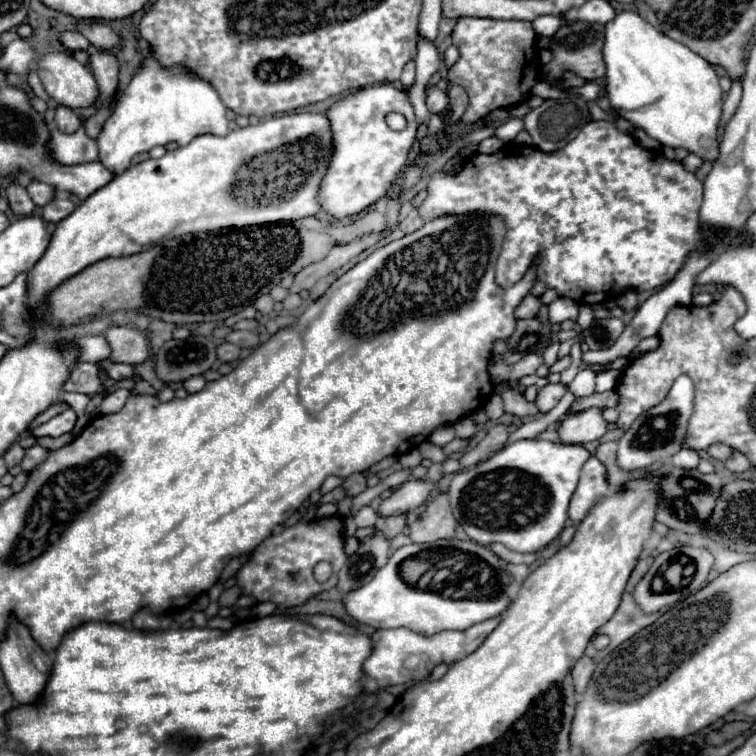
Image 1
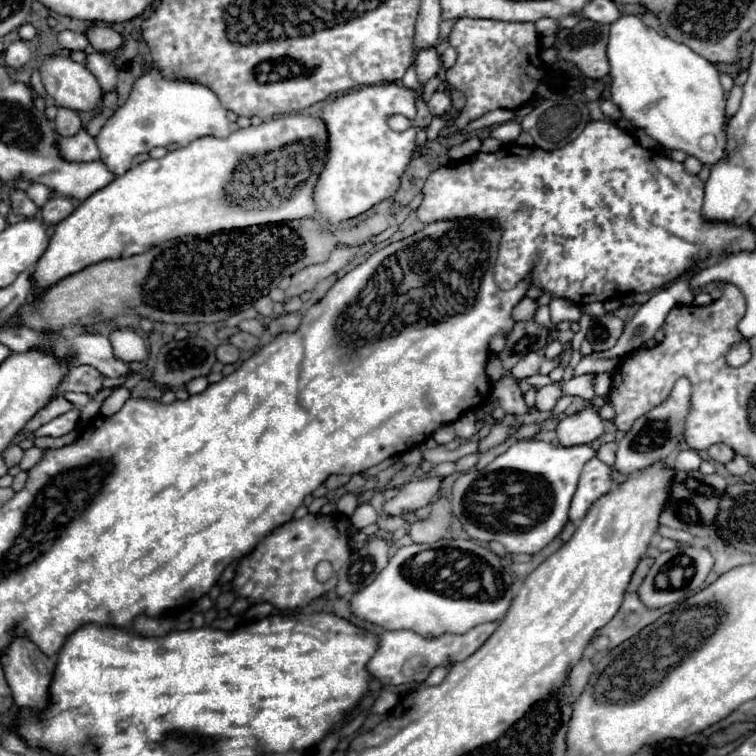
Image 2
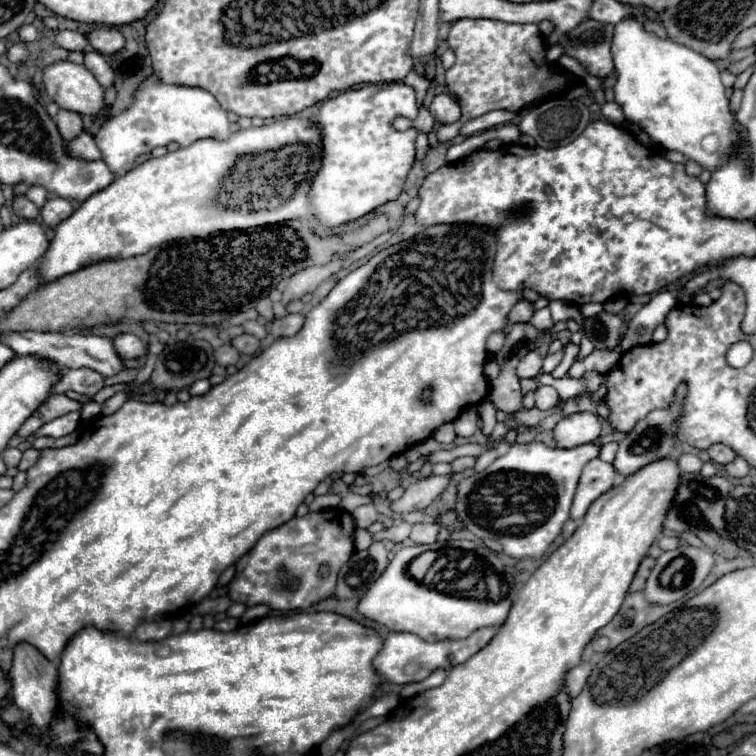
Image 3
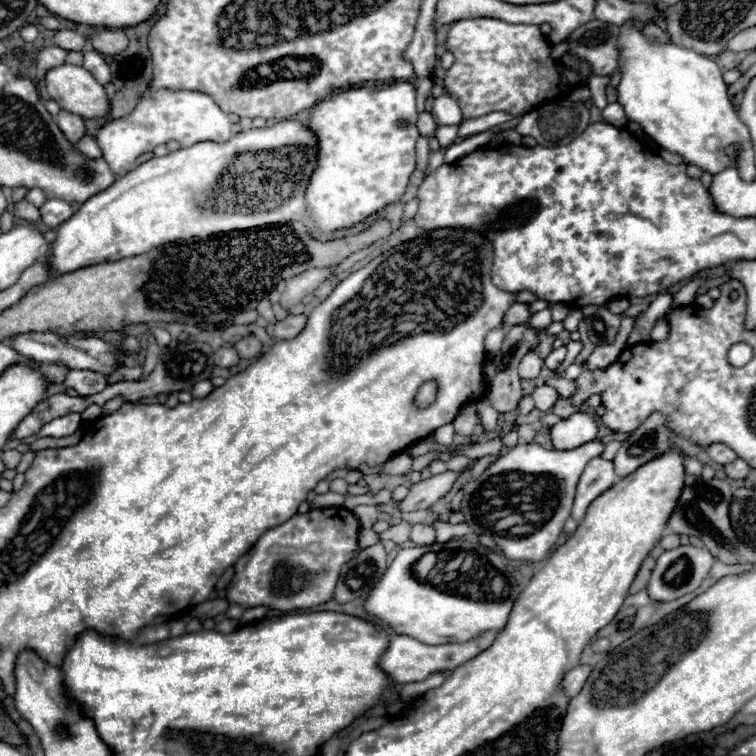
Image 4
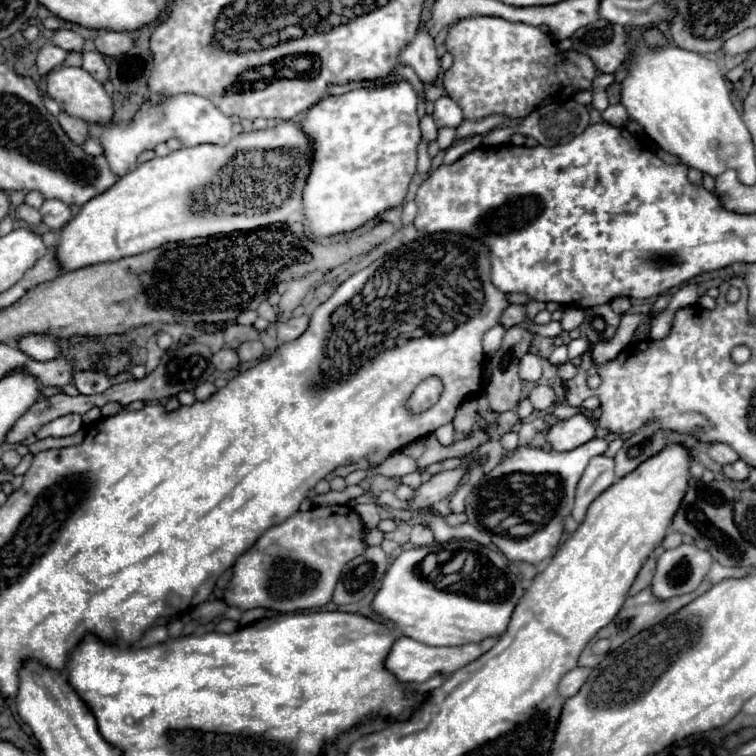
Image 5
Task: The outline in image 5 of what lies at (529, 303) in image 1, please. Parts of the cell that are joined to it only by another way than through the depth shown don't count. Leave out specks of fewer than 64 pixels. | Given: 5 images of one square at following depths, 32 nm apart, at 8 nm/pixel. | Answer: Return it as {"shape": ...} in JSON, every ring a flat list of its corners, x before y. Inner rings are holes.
{"shape":[[508,306,504,312,502,312,502,316,500,316,500,324,504,326,504,328,512,328,512,326,518,326,518,324,522,324,522,322,526,322,526,316,524,316,524,308,522,306]]}

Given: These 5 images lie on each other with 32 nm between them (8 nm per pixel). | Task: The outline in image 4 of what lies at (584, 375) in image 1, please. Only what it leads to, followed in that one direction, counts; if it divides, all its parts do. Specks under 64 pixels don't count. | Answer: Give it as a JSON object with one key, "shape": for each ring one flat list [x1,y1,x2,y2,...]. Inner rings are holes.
{"shape":[[548,378,546,384,552,384,554,388,558,388,558,392,560,392,562,398,568,398,576,390,576,384,572,380,566,380,566,378,556,378,556,380]]}

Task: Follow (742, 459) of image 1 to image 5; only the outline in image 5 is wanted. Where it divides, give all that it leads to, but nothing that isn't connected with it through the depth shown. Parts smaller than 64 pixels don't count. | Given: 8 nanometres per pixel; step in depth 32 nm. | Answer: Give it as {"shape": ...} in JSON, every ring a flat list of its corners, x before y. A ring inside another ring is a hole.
{"shape":[[738,460,736,464,728,464,722,468,722,474,728,480,746,480,748,472,750,472,750,466,744,460]]}

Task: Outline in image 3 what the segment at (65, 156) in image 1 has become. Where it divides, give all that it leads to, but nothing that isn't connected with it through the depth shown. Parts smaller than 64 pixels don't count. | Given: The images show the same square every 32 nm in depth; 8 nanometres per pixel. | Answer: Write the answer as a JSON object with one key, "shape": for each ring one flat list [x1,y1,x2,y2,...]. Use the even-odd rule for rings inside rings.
{"shape":[[82,132,76,140,68,142,68,152,72,152,72,156,80,156,86,160,98,160,100,158,100,150,96,146,96,140,88,132]]}

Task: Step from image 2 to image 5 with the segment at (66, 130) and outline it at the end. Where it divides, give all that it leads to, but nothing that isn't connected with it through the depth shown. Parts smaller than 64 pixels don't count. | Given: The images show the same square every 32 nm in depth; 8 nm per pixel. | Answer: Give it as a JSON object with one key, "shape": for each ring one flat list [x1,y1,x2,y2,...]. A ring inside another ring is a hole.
{"shape":[[60,112,58,114,58,122,60,126,64,128,64,132,70,136,70,140,74,144,84,144,88,138,90,138,90,132,88,132,88,124,80,118,72,118,68,116,66,112]]}

